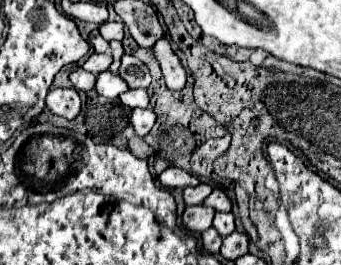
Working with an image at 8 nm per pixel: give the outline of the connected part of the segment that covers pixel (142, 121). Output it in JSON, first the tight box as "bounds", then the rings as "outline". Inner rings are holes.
{"bounds":[131,108,155,136],"outline":[[[135,108],[131,114],[131,124],[133,124],[137,136],[145,136],[145,134],[149,134],[149,130],[155,124],[155,112],[151,108],[145,108],[145,110]]]}

